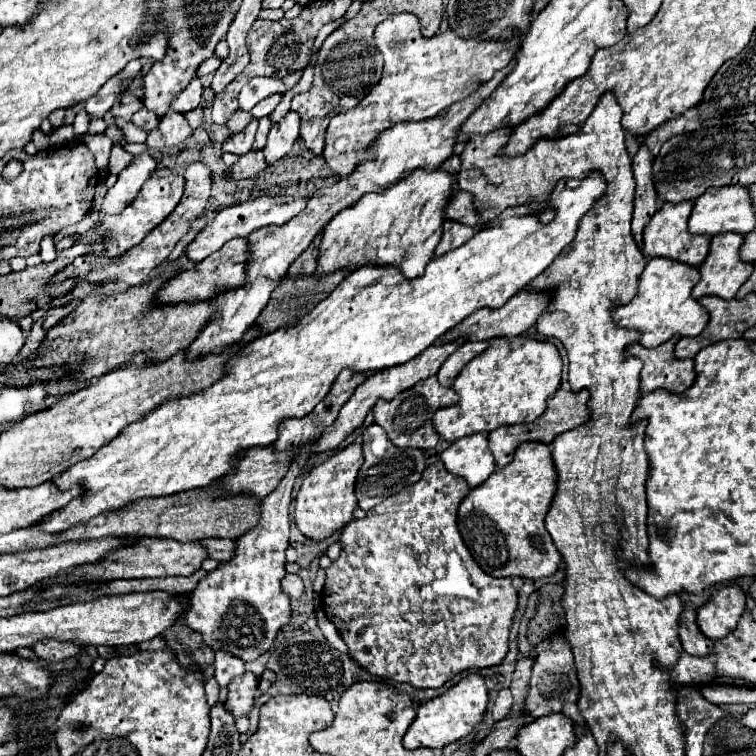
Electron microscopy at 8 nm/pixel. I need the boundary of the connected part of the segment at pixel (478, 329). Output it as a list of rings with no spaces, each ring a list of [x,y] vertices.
[[[522,290],[522,292],[518,292],[518,296],[514,296],[514,300],[508,300],[502,308],[496,308],[496,310],[484,310],[482,308],[482,312],[474,312],[472,316],[462,320],[462,324],[458,324],[458,328],[450,328],[450,332],[446,332],[446,336],[442,336],[440,340],[446,344],[446,342],[458,340],[460,336],[466,338],[468,342],[520,336],[522,332],[526,332],[530,326],[536,324],[538,316],[544,312],[544,308],[548,308],[548,302],[550,302],[550,296],[546,292]]]

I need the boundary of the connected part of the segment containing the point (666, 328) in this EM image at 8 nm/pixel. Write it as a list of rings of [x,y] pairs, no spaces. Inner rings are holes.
[[[650,258],[644,272],[638,280],[638,294],[636,298],[612,310],[612,318],[618,326],[640,330],[642,338],[640,344],[646,348],[656,348],[662,342],[670,340],[674,334],[680,336],[698,336],[708,324],[708,312],[692,298],[692,288],[700,280],[700,270],[694,266],[678,264],[670,258]]]

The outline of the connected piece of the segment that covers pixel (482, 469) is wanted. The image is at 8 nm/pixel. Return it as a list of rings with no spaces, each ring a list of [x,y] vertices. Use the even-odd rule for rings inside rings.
[[[482,432],[450,444],[440,454],[440,460],[450,474],[468,480],[470,488],[480,486],[496,470],[496,462],[488,448],[488,436]]]

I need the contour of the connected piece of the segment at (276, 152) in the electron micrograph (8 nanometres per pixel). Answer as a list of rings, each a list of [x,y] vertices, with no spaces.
[[[288,112],[286,118],[280,124],[272,126],[268,134],[268,144],[262,150],[266,164],[274,164],[284,156],[288,156],[294,142],[298,140],[298,134],[300,134],[300,116],[296,112]]]

